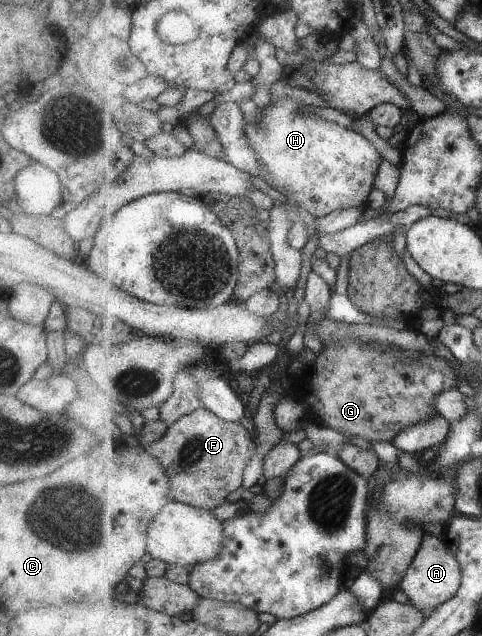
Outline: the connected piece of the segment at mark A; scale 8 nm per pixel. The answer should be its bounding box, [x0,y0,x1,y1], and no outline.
[398,532,463,613]

